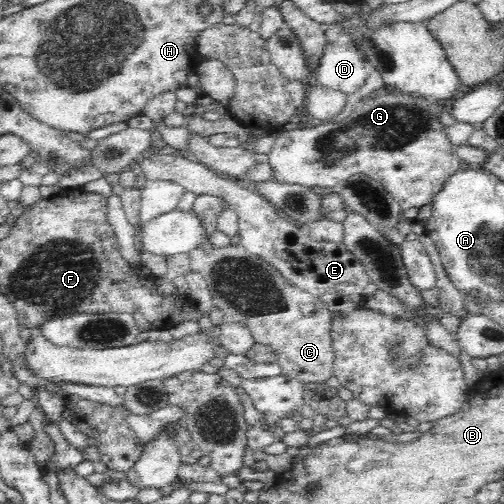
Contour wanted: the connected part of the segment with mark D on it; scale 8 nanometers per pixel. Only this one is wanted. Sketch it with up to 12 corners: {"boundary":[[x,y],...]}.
{"boundary":[[328,43],[313,82],[350,95],[369,78],[363,55]]}

